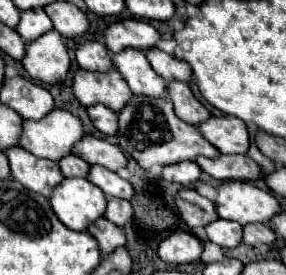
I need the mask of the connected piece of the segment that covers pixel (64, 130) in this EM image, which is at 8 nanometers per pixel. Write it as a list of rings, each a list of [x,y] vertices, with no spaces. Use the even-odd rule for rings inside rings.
[[[52,109],[46,119],[22,121],[22,137],[18,139],[18,147],[36,157],[58,161],[62,155],[70,155],[70,147],[82,137],[84,129],[78,117],[66,109]]]

